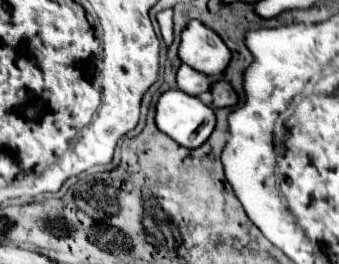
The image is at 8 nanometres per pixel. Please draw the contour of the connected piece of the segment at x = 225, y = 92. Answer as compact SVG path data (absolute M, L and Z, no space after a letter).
M216 81L214 85L212 85L212 89L210 89L210 93L212 93L212 97L214 97L214 107L218 109L218 107L232 107L232 105L236 105L238 103L238 95L234 93L234 89L232 89L232 85L228 83L228 81Z

